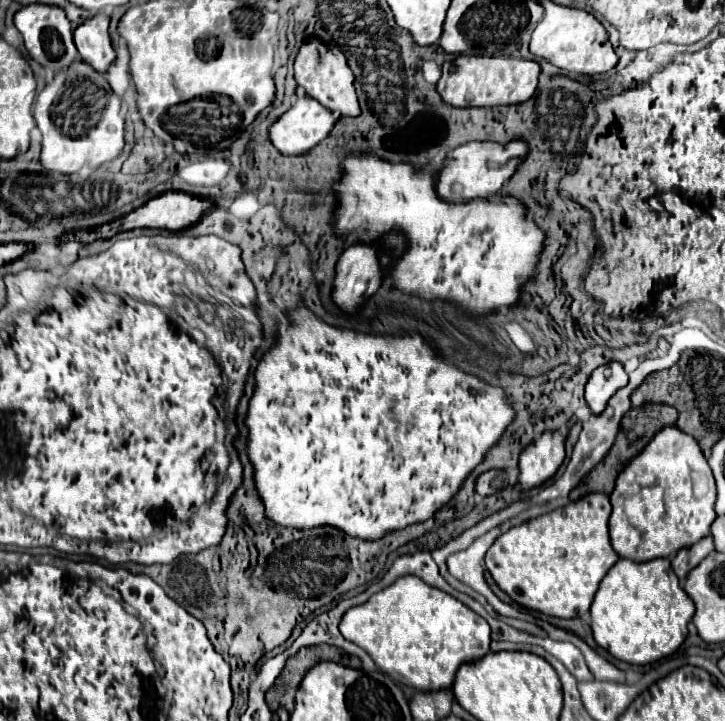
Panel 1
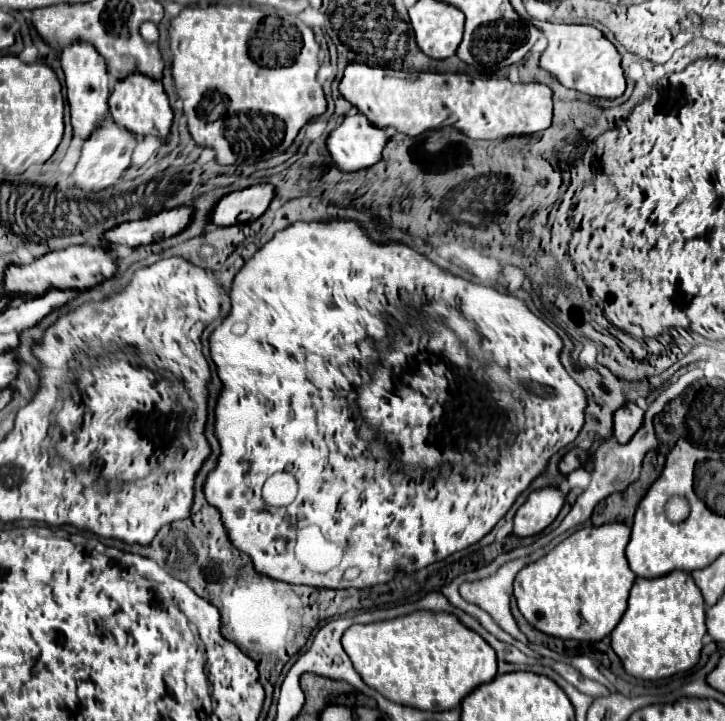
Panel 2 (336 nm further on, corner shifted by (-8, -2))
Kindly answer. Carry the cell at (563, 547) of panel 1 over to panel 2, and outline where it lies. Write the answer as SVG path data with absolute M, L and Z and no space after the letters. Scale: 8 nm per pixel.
M608 522L602 526L580 528L562 540L554 550L542 556L536 562L526 564L514 578L514 598L522 616L540 632L556 638L574 638L574 640L602 640L614 630L620 616L626 610L630 588L636 580L636 574L630 570L624 556L626 544L630 540L630 528L622 522Z

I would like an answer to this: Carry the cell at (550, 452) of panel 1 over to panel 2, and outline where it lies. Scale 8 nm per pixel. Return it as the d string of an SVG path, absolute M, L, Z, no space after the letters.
M544 486L530 492L514 516L514 534L524 538L542 532L554 522L562 506L564 494L556 486Z

